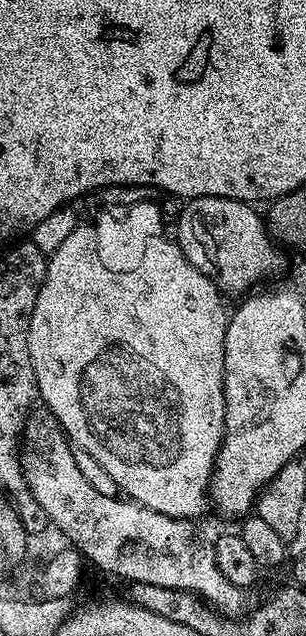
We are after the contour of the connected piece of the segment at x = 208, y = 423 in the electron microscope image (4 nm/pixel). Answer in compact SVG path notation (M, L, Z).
M155 200L139 201L137 205L127 206L121 213L124 214L116 222L77 224L76 229L66 238L66 243L62 243L62 247L58 247L58 251L54 251L47 258L48 270L38 291L38 299L34 303L34 315L30 319L28 332L28 346L36 376L38 397L58 419L60 428L64 430L69 442L77 450L85 449L104 468L105 475L121 489L119 492L125 498L162 515L197 519L196 517L202 516L210 509L212 469L216 465L216 456L224 438L224 344L230 313L229 310L224 310L225 298L217 285L209 277L202 275L202 271L198 271L198 267L194 267L190 259L186 259L186 255L173 238L171 241L164 234L165 222Z

